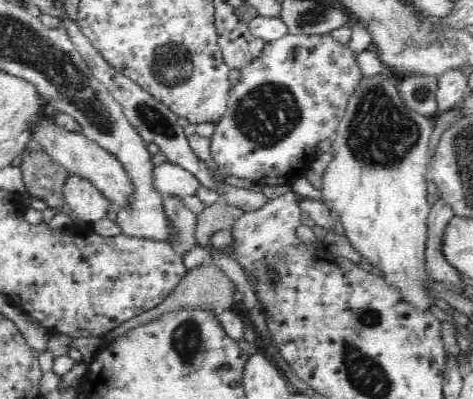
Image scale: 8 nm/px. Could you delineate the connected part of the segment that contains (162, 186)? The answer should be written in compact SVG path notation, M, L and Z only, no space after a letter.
M163 161L155 168L155 187L163 195L194 195L200 186L200 181L178 164Z

